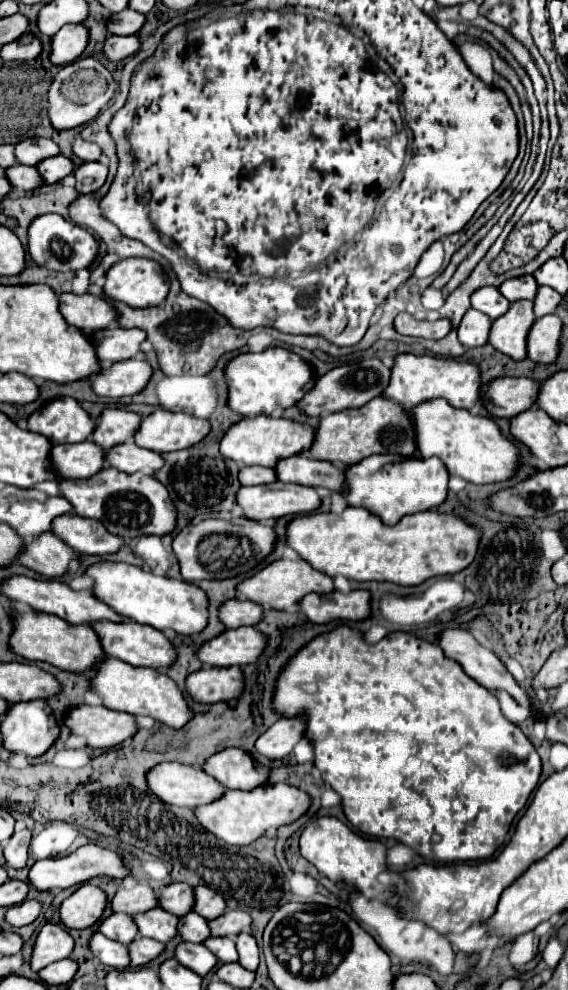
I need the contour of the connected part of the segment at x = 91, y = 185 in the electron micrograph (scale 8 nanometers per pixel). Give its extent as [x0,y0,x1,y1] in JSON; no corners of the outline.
[72,161,108,193]

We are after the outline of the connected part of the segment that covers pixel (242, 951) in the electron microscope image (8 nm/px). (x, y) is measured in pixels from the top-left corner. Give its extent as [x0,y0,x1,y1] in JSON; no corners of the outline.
[236,931,258,971]

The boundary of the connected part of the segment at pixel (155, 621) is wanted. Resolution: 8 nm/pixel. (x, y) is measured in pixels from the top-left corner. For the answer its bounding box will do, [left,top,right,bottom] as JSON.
[86,561,208,635]

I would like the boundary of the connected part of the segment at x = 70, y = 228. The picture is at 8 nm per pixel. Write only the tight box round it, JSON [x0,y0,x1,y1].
[28,215,98,271]

